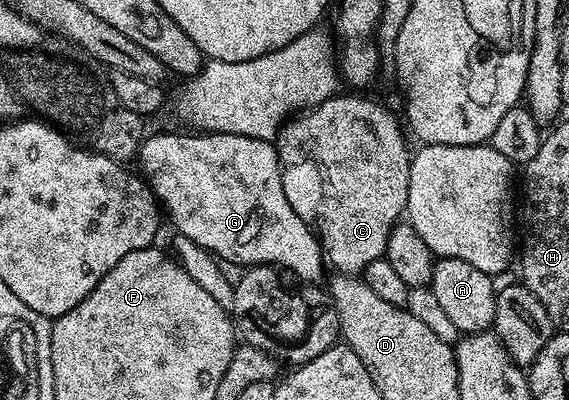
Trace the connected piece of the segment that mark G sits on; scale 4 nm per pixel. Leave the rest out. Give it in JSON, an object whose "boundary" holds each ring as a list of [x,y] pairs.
{"boundary":[[[183,132],[187,134],[151,134],[148,133],[144,137],[142,144],[139,146],[137,155],[138,169],[141,171],[142,177],[149,180],[149,185],[158,201],[161,203],[162,209],[171,217],[173,225],[179,229],[178,233],[184,238],[193,240],[201,248],[211,251],[216,258],[224,263],[232,262],[238,268],[250,268],[253,266],[274,266],[287,270],[292,270],[297,277],[303,282],[319,282],[323,278],[323,266],[325,267],[325,251],[321,245],[320,239],[317,237],[316,231],[308,225],[305,220],[301,220],[301,216],[297,216],[297,212],[293,212],[293,208],[289,204],[289,200],[285,200],[285,188],[283,187],[283,172],[279,164],[279,153],[272,143],[265,140],[257,140],[249,136],[237,136],[236,134],[217,134],[214,132]]]}

